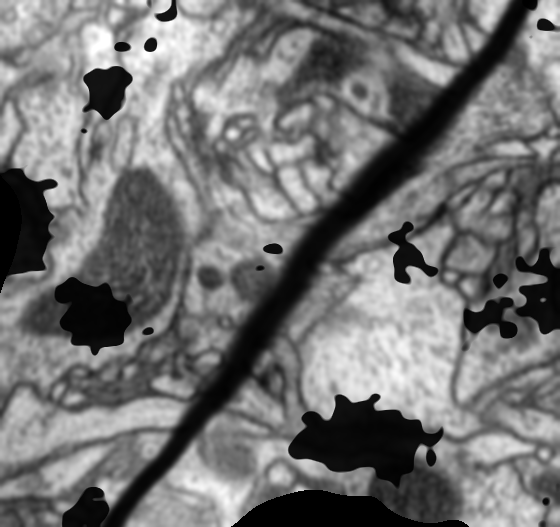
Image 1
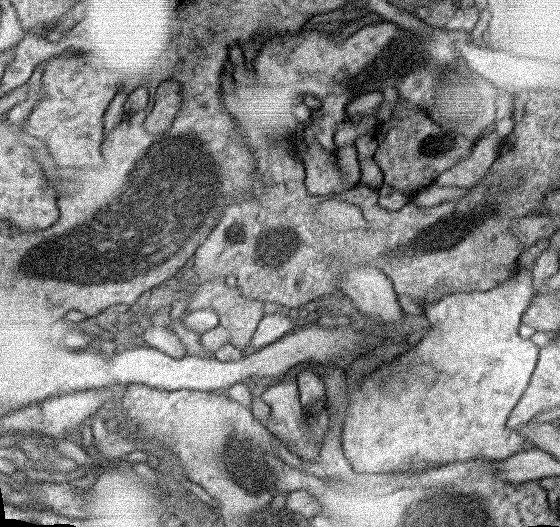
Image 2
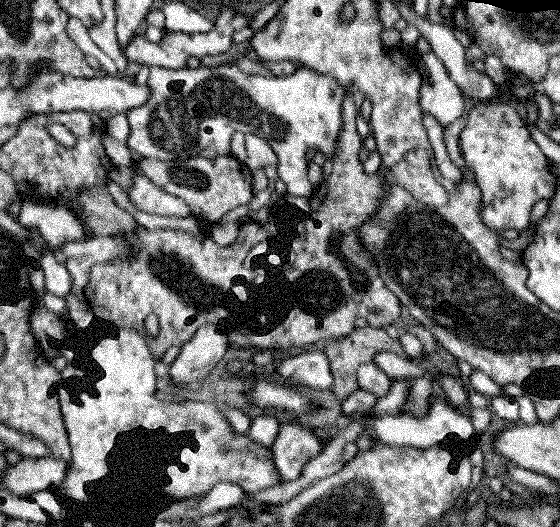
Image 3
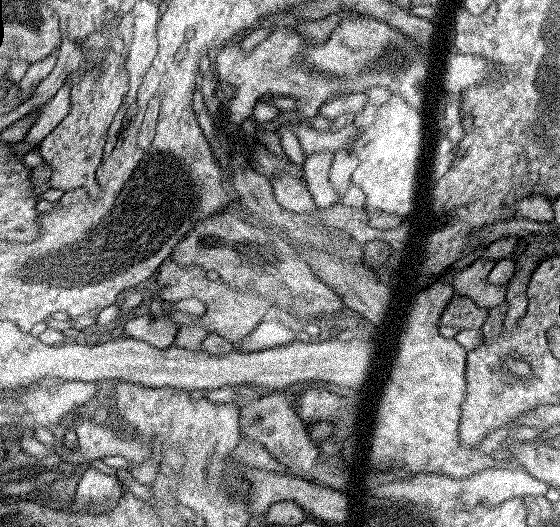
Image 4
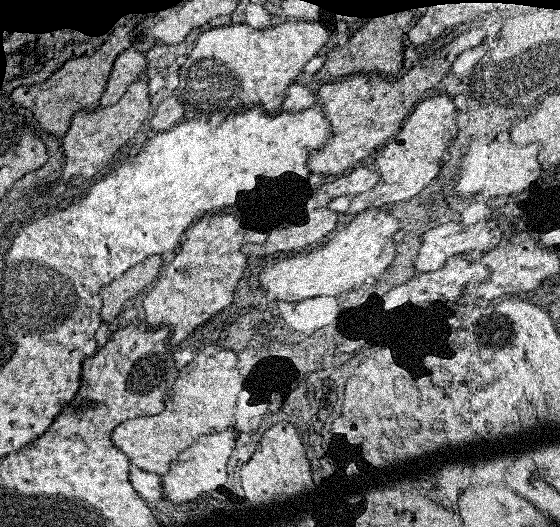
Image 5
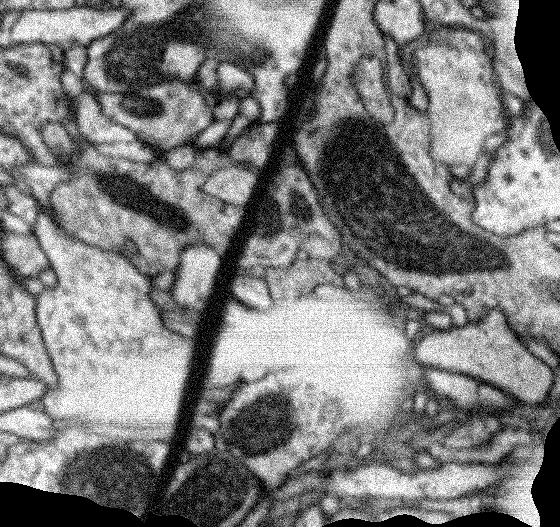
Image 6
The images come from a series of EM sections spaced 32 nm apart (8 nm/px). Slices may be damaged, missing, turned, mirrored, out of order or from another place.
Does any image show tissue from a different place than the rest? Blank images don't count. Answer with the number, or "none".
5

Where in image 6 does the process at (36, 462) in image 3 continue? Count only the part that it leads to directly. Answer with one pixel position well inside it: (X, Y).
(11, 392)

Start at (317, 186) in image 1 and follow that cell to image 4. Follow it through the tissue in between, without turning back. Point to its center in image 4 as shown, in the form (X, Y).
(345, 161)

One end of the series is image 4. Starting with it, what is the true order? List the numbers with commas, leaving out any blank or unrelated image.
4, 1, 2, 6, 3

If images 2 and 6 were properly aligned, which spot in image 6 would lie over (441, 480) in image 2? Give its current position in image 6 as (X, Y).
(115, 436)

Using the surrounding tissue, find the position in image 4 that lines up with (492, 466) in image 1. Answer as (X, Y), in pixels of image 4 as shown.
(497, 502)

